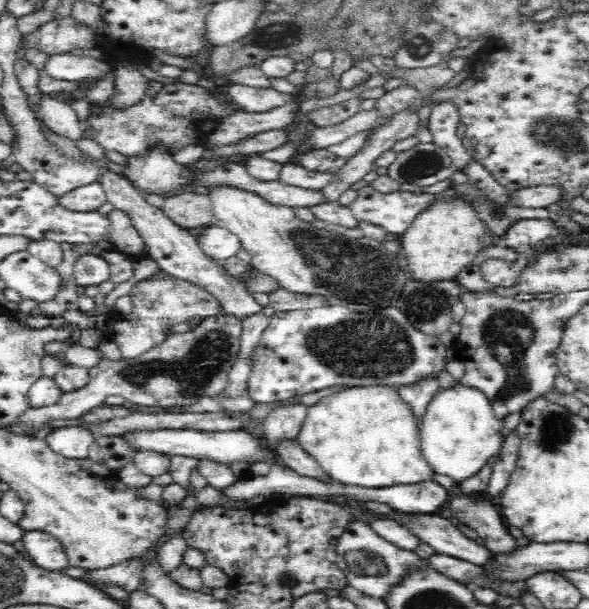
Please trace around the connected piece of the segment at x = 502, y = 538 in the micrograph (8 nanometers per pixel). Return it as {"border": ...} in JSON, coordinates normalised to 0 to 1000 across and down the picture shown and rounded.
{"border":[[[778,796],[767,803],[761,808],[766,811],[766,842],[784,860],[803,867],[834,908],[842,913],[864,913],[881,903],[874,892],[878,885],[857,869],[852,846],[832,823],[795,821],[788,818]]]}

